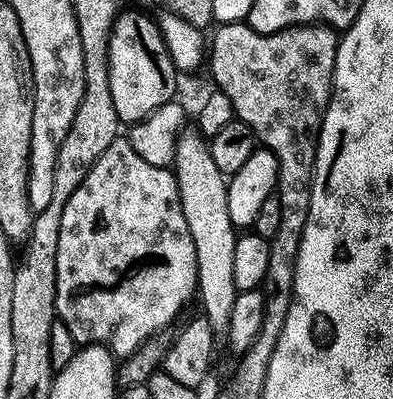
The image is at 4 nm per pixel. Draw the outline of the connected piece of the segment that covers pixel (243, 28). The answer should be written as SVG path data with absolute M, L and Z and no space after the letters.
M242 21L240 23L223 23L220 24L216 28L218 31L214 33L213 39L211 35L211 42L208 44L207 47L207 67L209 63L209 71L213 74L213 79L215 82L216 90L222 91L223 93L227 93L227 97L231 100L231 105L233 106L233 113L234 116L238 119L242 119L244 123L247 125L251 125L251 129L255 134L257 134L257 141L258 144L264 145L268 150L273 151L275 153L275 157L277 158L277 189L275 194L279 197L279 205L283 209L283 221L279 221L279 233L275 233L275 237L269 240L269 256L267 257L267 277L265 278L265 282L263 284L263 290L265 292L265 316L263 317L263 329L259 329L259 337L255 337L255 341L250 345L248 351L267 351L270 357L275 357L275 345L279 345L279 333L283 333L283 325L287 325L287 313L291 309L291 305L293 304L293 290L295 289L295 265L297 264L297 258L299 257L299 245L301 244L301 231L307 225L307 213L309 212L309 206L311 205L311 189L313 188L313 165L317 161L317 142L319 141L319 137L321 136L321 122L323 121L323 117L325 116L325 111L329 108L329 99L333 96L333 70L335 69L335 57L337 56L337 45L339 42L339 35L336 30L332 27L325 26L324 23L302 23L300 27L288 27L287 29L283 29L282 31L276 31L275 33L271 33L270 35L264 35L263 33L259 33L255 29L251 29L248 25L248 22Z

